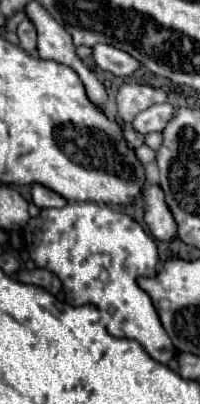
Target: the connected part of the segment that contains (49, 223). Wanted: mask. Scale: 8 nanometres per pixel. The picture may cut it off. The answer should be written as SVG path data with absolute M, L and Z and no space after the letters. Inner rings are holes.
M70 201L62 209L42 209L38 217L30 219L24 229L24 241L32 261L62 279L70 305L96 305L110 335L138 341L158 363L168 363L176 357L150 295L136 281L138 277L154 277L158 267L156 243L140 223L104 203Z

